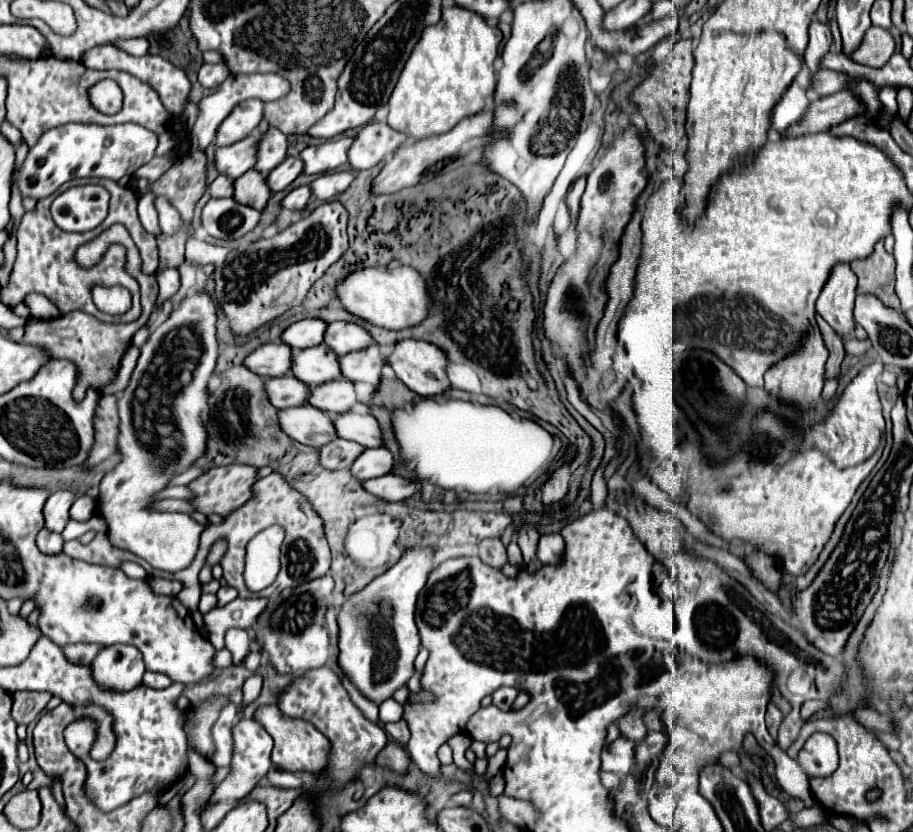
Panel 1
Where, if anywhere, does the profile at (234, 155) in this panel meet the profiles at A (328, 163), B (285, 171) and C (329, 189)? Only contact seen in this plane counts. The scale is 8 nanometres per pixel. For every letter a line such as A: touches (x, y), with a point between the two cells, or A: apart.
A: apart
B: apart
C: apart

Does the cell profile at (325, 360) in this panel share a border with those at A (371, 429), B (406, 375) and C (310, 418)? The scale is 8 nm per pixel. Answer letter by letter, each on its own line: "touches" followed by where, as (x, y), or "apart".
A: apart
B: apart
C: apart

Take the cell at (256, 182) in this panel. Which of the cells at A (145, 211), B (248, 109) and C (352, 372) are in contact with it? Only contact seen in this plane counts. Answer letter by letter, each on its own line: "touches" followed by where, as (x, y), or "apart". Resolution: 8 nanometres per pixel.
A: apart
B: apart
C: apart

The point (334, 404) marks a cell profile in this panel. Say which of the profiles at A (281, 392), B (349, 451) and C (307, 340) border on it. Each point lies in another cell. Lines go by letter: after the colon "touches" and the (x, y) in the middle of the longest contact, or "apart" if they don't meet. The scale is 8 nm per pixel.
A: touches (308, 395)
B: apart
C: apart

